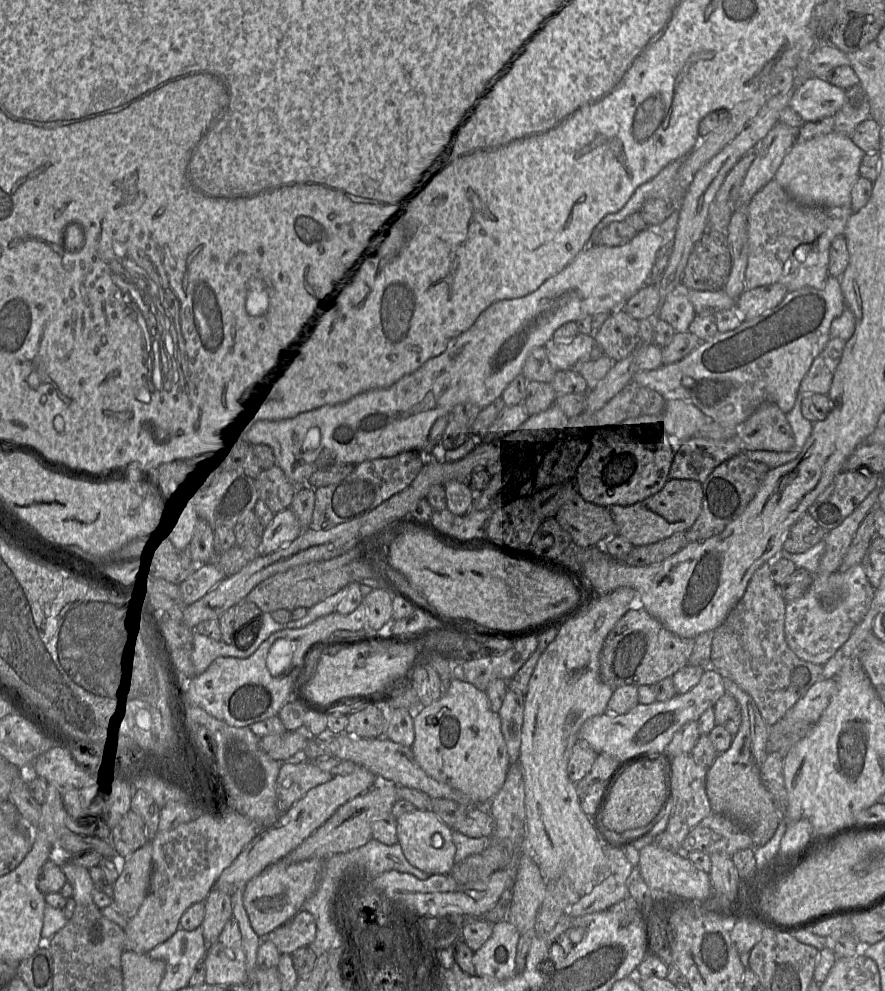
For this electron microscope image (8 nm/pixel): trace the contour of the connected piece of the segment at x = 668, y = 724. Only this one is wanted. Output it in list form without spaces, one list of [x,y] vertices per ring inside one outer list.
[[[707,668],[699,683],[684,694],[677,694],[666,702],[637,704],[626,714],[601,714],[584,722],[578,733],[579,740],[586,741],[598,754],[607,754],[619,762],[642,756],[664,757],[674,734],[686,723],[698,721],[705,710],[714,707],[725,690],[722,676],[713,668]]]

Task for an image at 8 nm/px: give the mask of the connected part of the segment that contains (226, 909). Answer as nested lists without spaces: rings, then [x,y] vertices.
[[[212,888],[204,900],[205,914],[201,929],[206,950],[221,934],[225,924],[232,918],[231,896]]]

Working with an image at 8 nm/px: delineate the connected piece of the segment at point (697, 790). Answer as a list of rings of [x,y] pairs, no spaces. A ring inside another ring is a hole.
[[[682,754],[671,758],[671,772],[673,800],[666,831],[672,839],[672,846],[667,850],[680,853],[685,837],[712,812],[712,809],[706,792],[707,769],[697,764],[691,754]]]

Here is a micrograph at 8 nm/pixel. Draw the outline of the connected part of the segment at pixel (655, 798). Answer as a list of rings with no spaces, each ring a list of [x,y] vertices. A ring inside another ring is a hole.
[[[660,760],[633,764],[618,777],[618,779],[611,786],[610,796],[605,806],[601,823],[603,832],[610,839],[610,844],[614,848],[622,849],[628,845],[634,844],[655,826],[655,818],[666,799],[666,791],[666,770]],[[637,828],[647,828],[647,831],[624,842],[618,842],[611,837],[611,833],[623,834],[628,830]]]

